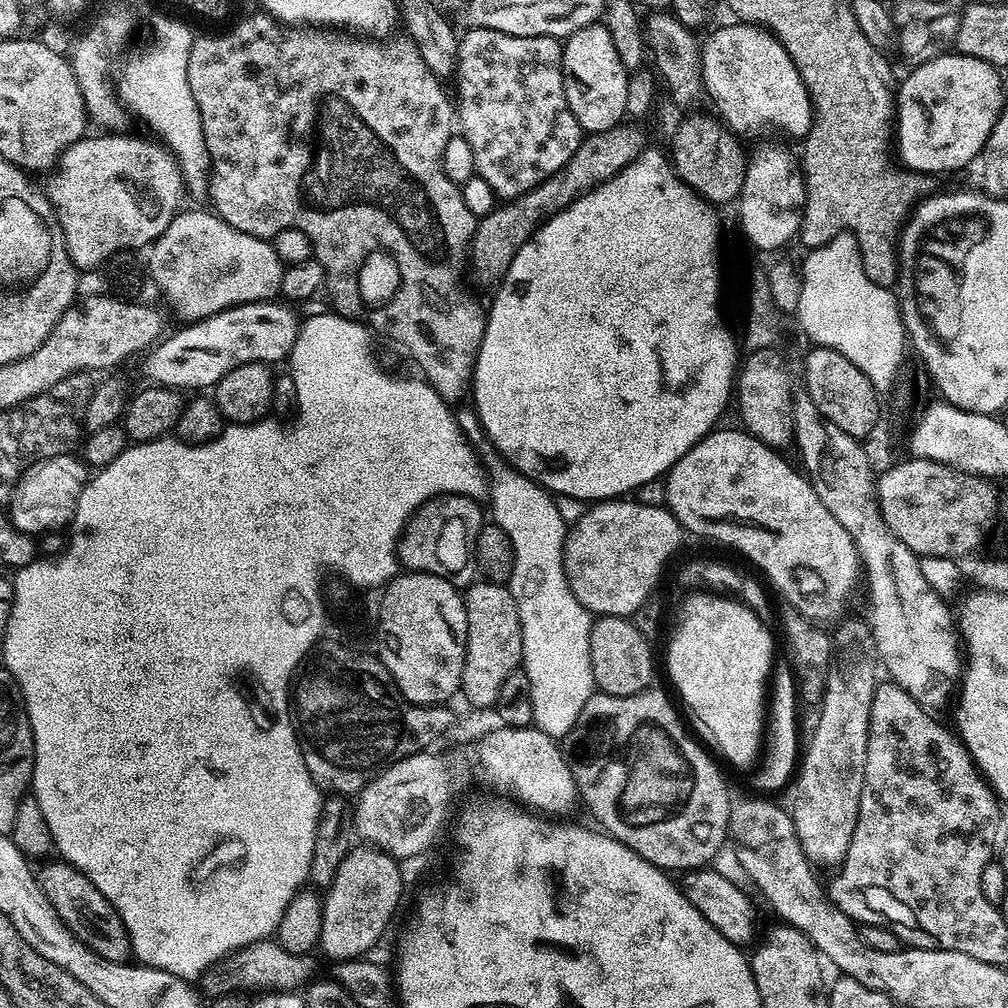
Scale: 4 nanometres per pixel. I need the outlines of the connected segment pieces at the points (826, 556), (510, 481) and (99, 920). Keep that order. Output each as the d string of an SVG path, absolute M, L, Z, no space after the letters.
M717 427L715 430L702 437L700 441L691 448L686 454L682 454L682 458L678 458L678 462L674 462L674 466L669 468L664 480L664 489L668 495L667 509L676 515L676 521L680 523L681 529L693 532L696 536L705 536L708 540L717 540L720 544L729 544L732 548L737 548L746 559L752 564L757 564L762 571L768 575L767 583L780 591L780 596L789 604L789 609L795 610L805 620L815 622L820 626L828 626L831 620L836 620L848 608L848 599L852 596L852 591L856 588L856 583L862 580L862 565L860 562L860 551L857 550L856 544L852 541L852 536L844 529L842 522L838 522L838 518L834 518L834 514L830 514L830 510L826 510L826 506L822 506L822 498L818 498L818 494L814 490L814 486L806 478L805 473L799 467L791 468L782 457L779 451L774 450L773 445L764 443L763 440L752 435L747 430L736 428Z
M471 406L455 409L456 421L462 434L468 437L472 452L477 458L486 477L486 501L492 507L491 523L497 524L510 538L514 550L514 566L507 587L512 589L512 597L518 606L518 618L522 626L522 671L530 678L530 698L534 702L534 718L532 724L541 728L548 736L563 738L578 722L578 714L582 714L582 706L597 691L594 682L594 670L590 666L590 634L594 623L593 613L587 612L574 598L568 585L564 569L564 539L568 536L569 525L564 524L564 516L560 513L557 497L546 488L526 478L517 468L512 467L496 447L484 435L484 428L476 417L476 409Z
M49 859L44 862L49 862L49 864L35 869L36 881L38 886L42 886L42 894L46 894L46 898L50 898L50 906L54 906L58 918L62 918L62 922L66 922L68 929L86 947L94 950L94 954L98 954L100 959L121 959L120 948L127 949L129 942L114 906L110 906L110 902L104 897L102 890L98 890L98 886L94 886L94 882L90 882L90 878L86 878L86 874L82 874L73 864L69 864L63 859L55 859Z

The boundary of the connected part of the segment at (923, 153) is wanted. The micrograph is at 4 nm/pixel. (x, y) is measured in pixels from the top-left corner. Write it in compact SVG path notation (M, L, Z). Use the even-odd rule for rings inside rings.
M955 50L917 63L913 68L916 69L901 82L900 88L898 84L894 96L894 144L900 147L899 163L905 169L925 174L941 174L966 167L975 156L977 159L983 153L984 144L990 138L1006 103L1001 73L996 65L982 62L982 58L962 56Z

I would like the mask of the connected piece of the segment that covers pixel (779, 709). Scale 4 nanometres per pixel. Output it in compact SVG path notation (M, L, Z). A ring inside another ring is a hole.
M786 660L777 661L770 680L764 751L760 765L755 769L757 772L752 778L753 786L760 791L757 793L772 794L768 792L776 792L787 783L789 785L795 775L800 760L796 706L798 707L797 677L792 665Z

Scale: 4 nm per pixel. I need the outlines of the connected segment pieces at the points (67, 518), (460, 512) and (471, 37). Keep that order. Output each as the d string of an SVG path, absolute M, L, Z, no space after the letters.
M71 453L38 460L26 468L16 480L6 510L9 523L24 535L38 536L40 532L69 525L76 512L77 498L86 480L87 467Z
M437 496L435 500L423 504L412 517L408 519L408 525L405 526L404 532L400 535L400 547L398 549L398 560L405 569L414 572L429 572L435 576L445 576L451 580L452 585L464 590L468 585L473 583L478 569L474 563L474 549L476 539L481 528L486 523L486 516L480 513L480 508L475 499L471 496Z
M473 26L468 33L459 37L459 52L457 54L457 68L455 81L460 82L460 104L458 100L458 128L470 142L470 150L474 150L474 166L476 175L486 178L490 186L495 190L497 197L501 201L507 202L530 191L534 186L538 186L550 174L562 170L570 158L574 158L574 150L578 150L582 139L582 129L578 118L568 109L566 102L566 90L564 89L564 69L560 67L564 62L564 49L561 41L554 36L515 36L514 34L502 34L502 30L493 28L482 28Z

